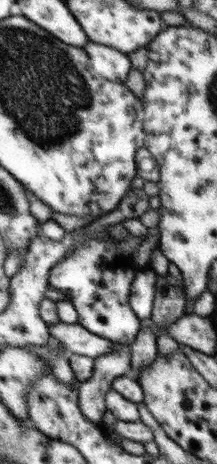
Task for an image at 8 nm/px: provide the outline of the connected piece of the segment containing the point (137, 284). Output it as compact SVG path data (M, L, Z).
M154 271L137 272L132 282L129 295L129 306L138 316L138 319L151 317L154 305L154 284L156 273Z

